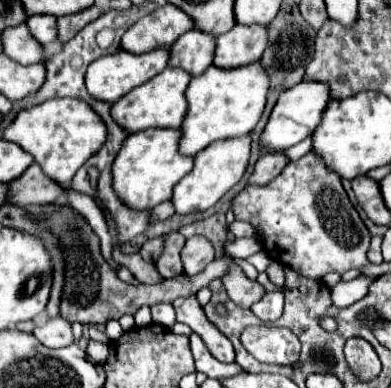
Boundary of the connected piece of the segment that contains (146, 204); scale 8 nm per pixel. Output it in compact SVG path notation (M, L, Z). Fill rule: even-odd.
M182 127L178 129L148 129L138 131L136 135L130 135L118 157L112 165L114 175L114 191L120 195L120 199L130 205L132 209L152 209L162 201L168 201L172 197L174 185L192 171L194 159L180 155L178 141L182 135Z

